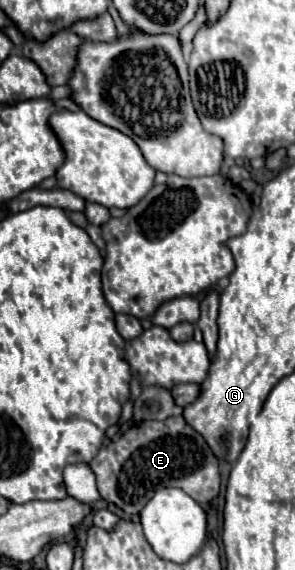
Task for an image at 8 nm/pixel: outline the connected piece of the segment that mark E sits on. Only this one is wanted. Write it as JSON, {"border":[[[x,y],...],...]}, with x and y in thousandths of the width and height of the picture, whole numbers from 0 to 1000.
{"border":[[[620,737],[478,740],[478,747],[458,747],[437,758],[417,758],[397,772],[369,772],[302,814],[329,835],[329,856],[336,856],[342,874],[363,881],[383,881],[431,902],[471,902],[485,888],[512,877],[512,867],[525,867],[525,860],[559,856],[559,853],[614,856],[661,881],[695,884],[742,867],[742,849],[749,849],[736,804],[715,796],[702,775],[688,775],[688,765],[661,761],[661,754],[647,754],[634,740]]]}

